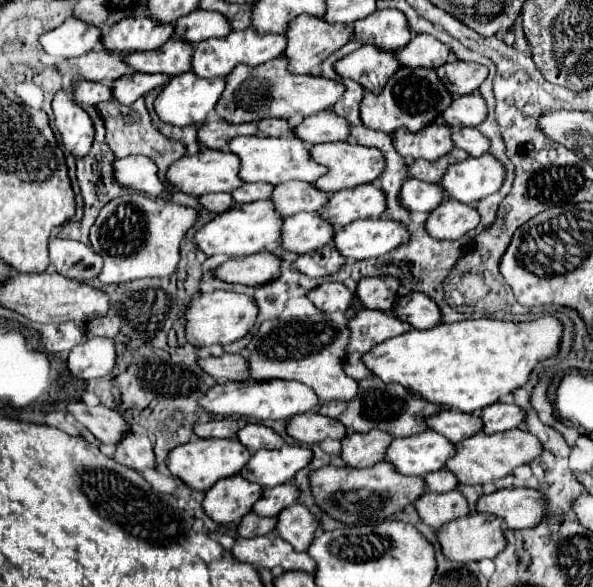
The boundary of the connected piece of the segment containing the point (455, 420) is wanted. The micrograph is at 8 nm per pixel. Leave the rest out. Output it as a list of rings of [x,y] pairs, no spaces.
[[[440,411],[426,419],[428,429],[438,431],[452,443],[460,443],[462,439],[468,439],[470,435],[476,435],[482,431],[482,419],[474,413],[462,413],[462,411]]]

